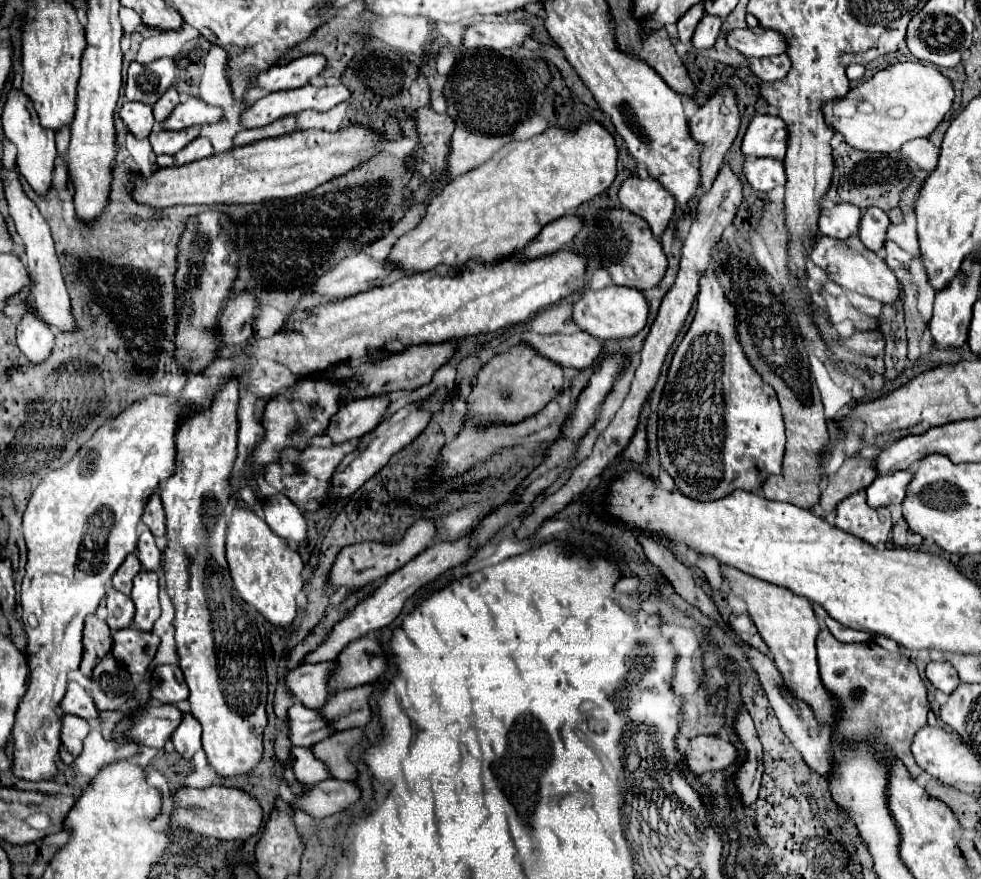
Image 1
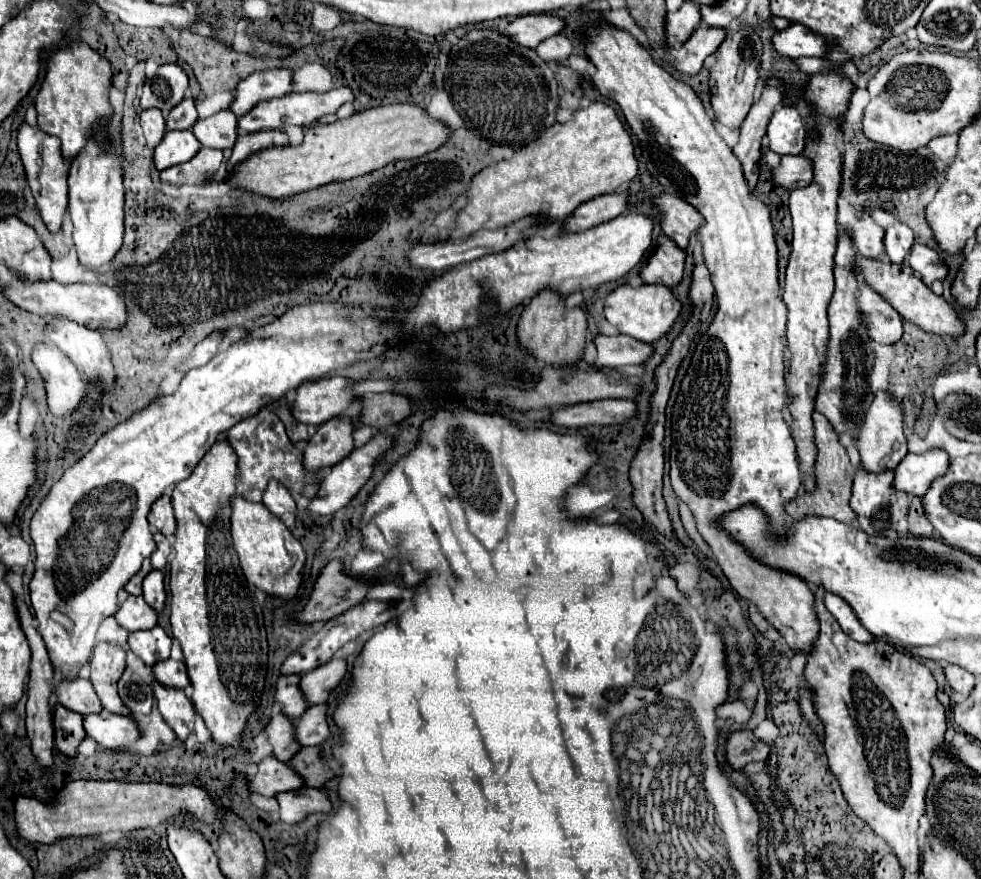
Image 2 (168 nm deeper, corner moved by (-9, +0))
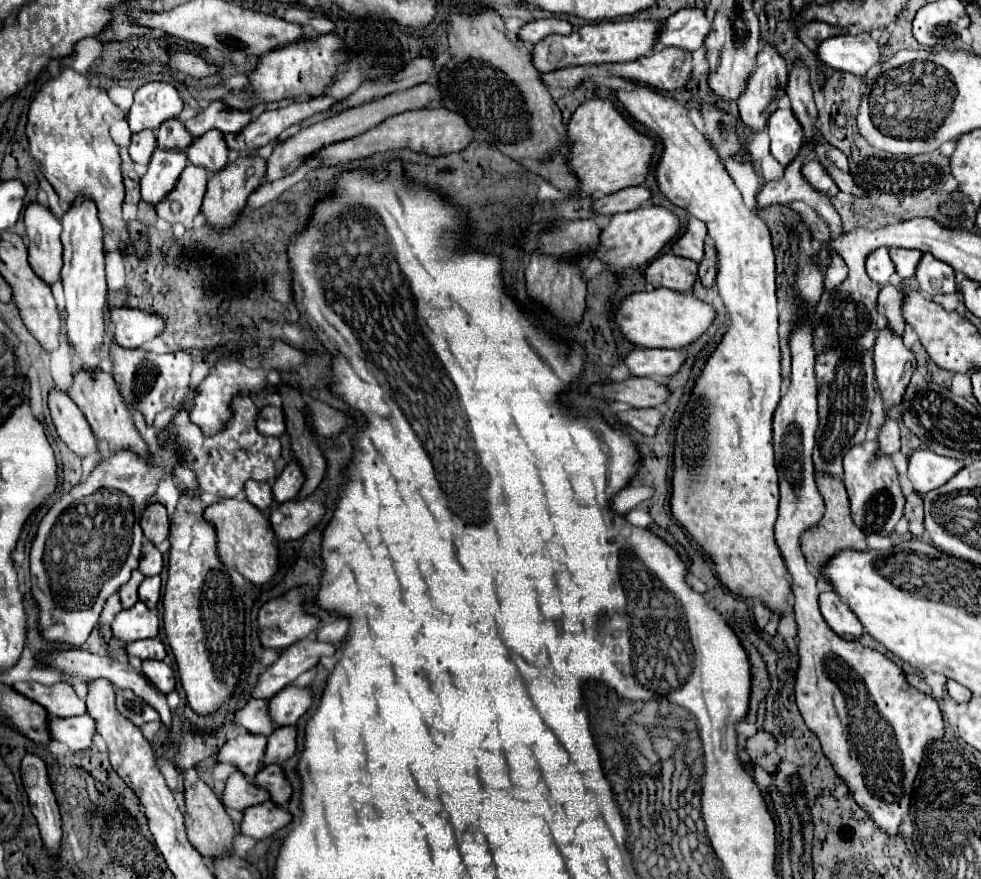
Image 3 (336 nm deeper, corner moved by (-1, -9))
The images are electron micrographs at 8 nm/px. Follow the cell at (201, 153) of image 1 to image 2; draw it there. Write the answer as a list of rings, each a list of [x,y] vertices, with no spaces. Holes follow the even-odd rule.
[[[202,147],[194,159],[174,167],[174,169],[166,169],[160,173],[160,181],[168,183],[168,185],[194,185],[200,187],[204,183],[208,183],[216,171],[220,169],[222,163],[222,151],[218,149],[206,149]]]

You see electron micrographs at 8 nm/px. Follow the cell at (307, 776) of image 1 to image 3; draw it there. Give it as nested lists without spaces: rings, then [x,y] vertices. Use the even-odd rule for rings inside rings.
[[[234,772],[228,778],[222,796],[224,806],[236,810],[244,810],[248,806],[256,806],[266,800],[270,800],[270,794],[266,794],[266,790],[258,790],[258,786],[254,786],[254,782],[248,782],[242,772]]]

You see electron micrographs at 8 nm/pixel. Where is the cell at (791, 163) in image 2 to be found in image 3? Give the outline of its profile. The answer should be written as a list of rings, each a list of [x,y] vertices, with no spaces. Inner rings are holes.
[[[808,160],[806,166],[802,166],[802,176],[806,178],[806,182],[810,182],[810,186],[814,186],[822,194],[834,196],[838,192],[838,186],[834,184],[834,180],[826,174],[822,164],[818,164],[814,160]]]

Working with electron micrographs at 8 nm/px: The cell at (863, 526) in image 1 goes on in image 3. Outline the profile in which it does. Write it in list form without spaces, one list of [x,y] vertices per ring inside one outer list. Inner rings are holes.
[[[862,442],[850,448],[844,456],[844,484],[850,498],[852,520],[864,534],[878,534],[890,536],[896,522],[902,518],[904,512],[904,496],[898,482],[898,472],[890,460],[890,456],[876,456],[878,444],[876,442]]]

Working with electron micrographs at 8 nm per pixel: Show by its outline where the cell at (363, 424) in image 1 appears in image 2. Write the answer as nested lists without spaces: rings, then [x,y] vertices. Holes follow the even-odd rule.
[[[328,419],[308,439],[304,449],[304,467],[320,471],[336,465],[352,451],[352,425],[350,419]]]

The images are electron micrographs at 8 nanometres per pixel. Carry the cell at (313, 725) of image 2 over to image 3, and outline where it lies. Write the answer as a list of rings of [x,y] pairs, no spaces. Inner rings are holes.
[[[280,726],[268,738],[264,764],[280,764],[296,752],[296,726]]]

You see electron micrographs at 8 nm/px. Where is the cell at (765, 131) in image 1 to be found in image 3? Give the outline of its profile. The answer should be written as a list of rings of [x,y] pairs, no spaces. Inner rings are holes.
[[[776,110],[768,120],[768,134],[772,156],[780,164],[788,166],[804,144],[802,126],[794,118],[792,110]]]

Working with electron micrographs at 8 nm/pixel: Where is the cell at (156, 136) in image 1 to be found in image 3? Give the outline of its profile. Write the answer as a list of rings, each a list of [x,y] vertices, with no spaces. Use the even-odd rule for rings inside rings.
[[[154,150],[148,164],[148,172],[140,180],[142,198],[150,204],[160,202],[178,180],[180,172],[186,166],[186,154],[178,150]]]

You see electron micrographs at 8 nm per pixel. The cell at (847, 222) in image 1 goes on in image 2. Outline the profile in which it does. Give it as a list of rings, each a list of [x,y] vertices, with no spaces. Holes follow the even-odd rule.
[[[862,217],[858,223],[846,227],[852,233],[854,247],[866,259],[880,259],[884,251],[884,229],[876,225],[870,217]]]

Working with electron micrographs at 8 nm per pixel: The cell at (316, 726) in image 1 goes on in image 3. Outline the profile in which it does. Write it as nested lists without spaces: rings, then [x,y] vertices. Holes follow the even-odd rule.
[[[244,730],[222,746],[222,750],[218,752],[218,762],[234,762],[244,772],[244,776],[252,780],[262,766],[262,758],[266,754],[264,750],[266,750],[266,736],[246,734]]]

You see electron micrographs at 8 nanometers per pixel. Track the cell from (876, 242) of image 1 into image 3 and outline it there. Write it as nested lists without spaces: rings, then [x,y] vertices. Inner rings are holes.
[[[890,248],[890,258],[896,266],[896,274],[900,278],[908,278],[914,276],[916,272],[916,264],[920,262],[922,252],[920,250],[902,250],[902,248]]]

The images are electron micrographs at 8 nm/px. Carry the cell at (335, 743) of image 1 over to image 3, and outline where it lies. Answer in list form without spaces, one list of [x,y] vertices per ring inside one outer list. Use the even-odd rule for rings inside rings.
[[[280,764],[264,766],[264,768],[256,774],[254,782],[256,782],[260,788],[264,788],[264,790],[270,792],[270,800],[272,800],[274,804],[286,804],[286,802],[290,800],[290,796],[292,796],[292,784],[290,784],[288,778],[284,776],[284,770],[282,770]]]

